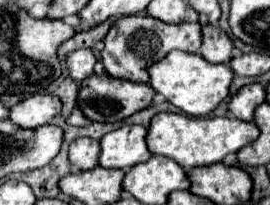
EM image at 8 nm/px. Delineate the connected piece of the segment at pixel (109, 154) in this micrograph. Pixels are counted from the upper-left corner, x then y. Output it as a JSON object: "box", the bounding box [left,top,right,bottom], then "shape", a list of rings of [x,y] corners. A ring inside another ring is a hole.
{"box":[100,125,152,171],"shape":[[[122,125],[100,139],[100,167],[126,171],[148,157],[152,155],[146,149],[146,127],[142,125]]]}

